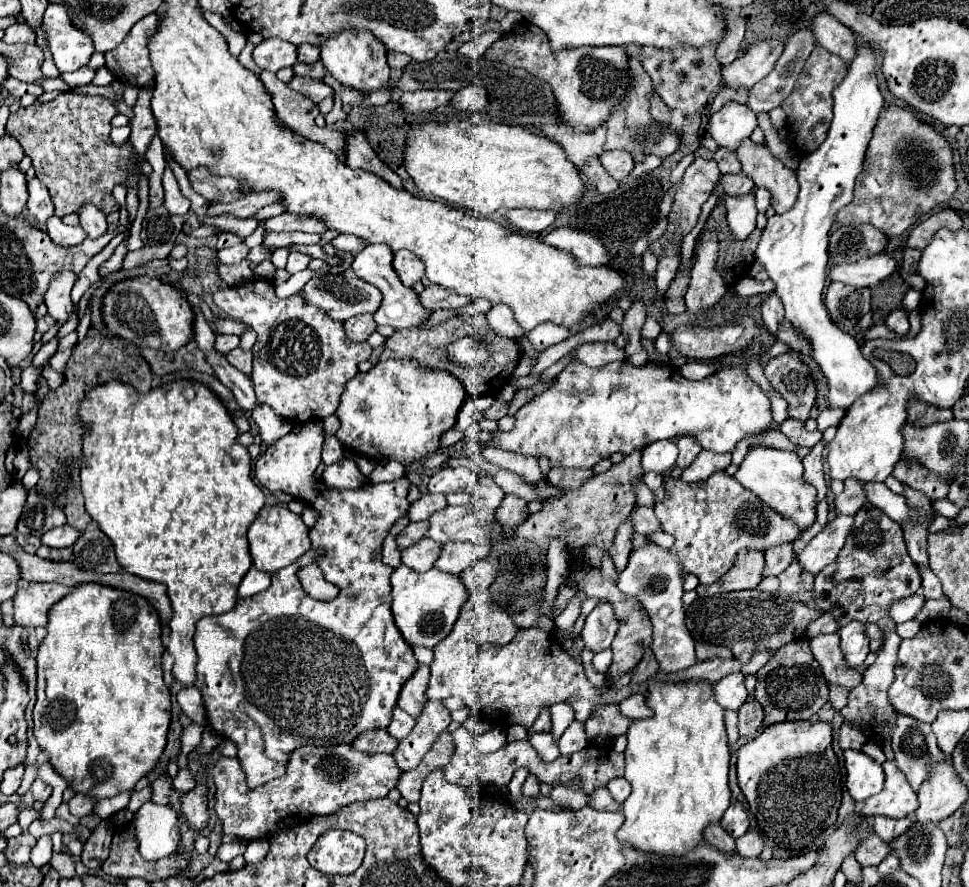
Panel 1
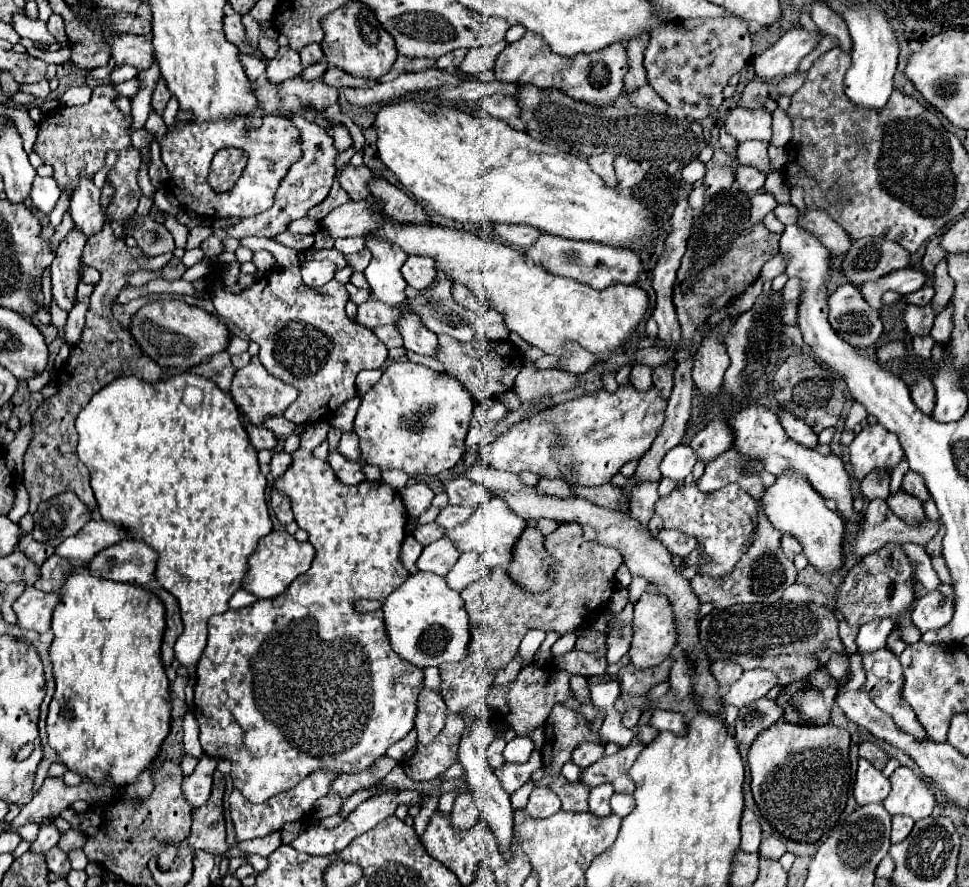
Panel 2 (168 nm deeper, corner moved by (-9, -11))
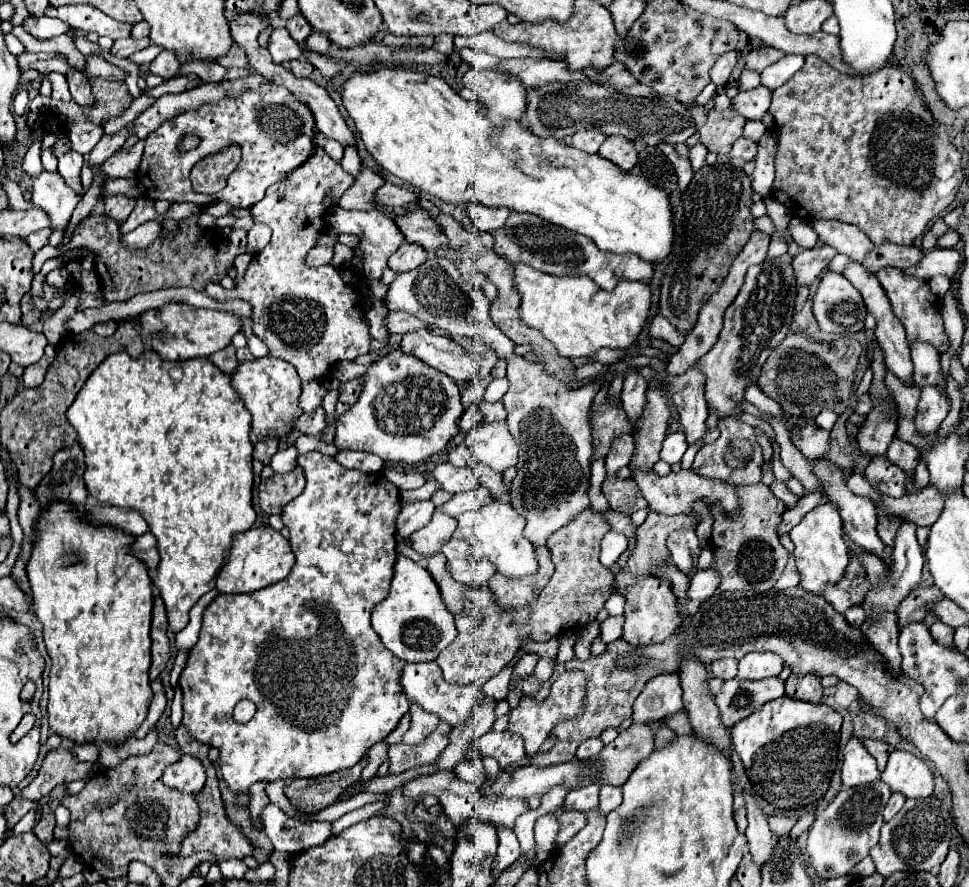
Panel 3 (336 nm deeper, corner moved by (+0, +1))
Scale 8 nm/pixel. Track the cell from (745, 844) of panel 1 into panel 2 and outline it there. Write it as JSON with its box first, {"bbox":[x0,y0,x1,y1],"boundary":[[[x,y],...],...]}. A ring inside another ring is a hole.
{"bbox":[760,834,786,859],"boundary":[[[778,834],[766,837],[760,843],[760,855],[762,857],[770,857],[770,859],[780,859],[786,853],[786,841],[785,837],[782,835],[778,836]]]}

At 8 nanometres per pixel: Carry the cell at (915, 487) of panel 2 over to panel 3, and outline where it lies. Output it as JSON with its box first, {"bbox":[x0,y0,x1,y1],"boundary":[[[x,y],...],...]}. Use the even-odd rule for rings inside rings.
{"bbox":[887,439,919,473],"boundary":[[[893,439],[887,449],[887,459],[893,461],[893,465],[903,469],[905,473],[913,473],[915,467],[919,465],[919,451],[911,443]]]}

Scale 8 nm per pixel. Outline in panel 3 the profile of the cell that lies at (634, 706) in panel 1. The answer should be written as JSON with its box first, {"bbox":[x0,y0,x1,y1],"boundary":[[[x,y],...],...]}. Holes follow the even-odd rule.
{"bbox":[665,709,693,735],"boundary":[[[683,709],[677,711],[677,713],[671,713],[671,715],[665,719],[665,723],[667,723],[667,727],[673,729],[677,735],[691,735],[691,733],[693,733],[693,729],[691,729],[691,725],[689,725],[689,719],[687,719],[687,713],[685,713]]]}

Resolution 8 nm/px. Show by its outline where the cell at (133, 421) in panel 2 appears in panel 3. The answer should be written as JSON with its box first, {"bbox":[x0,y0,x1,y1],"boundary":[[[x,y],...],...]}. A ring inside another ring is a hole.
{"bbox":[67,349,257,633],"boundary":[[[149,349],[139,359],[131,359],[127,353],[109,355],[85,381],[77,399],[67,409],[67,419],[73,425],[73,429],[77,431],[77,441],[83,449],[83,455],[85,455],[85,485],[87,485],[89,495],[95,497],[99,503],[129,507],[129,509],[139,511],[145,517],[145,521],[149,523],[149,531],[157,537],[157,549],[159,549],[159,555],[161,555],[161,563],[157,565],[157,575],[155,575],[153,583],[161,591],[161,597],[165,601],[171,631],[179,633],[181,629],[185,629],[185,625],[189,621],[191,607],[207,591],[215,589],[217,573],[223,567],[223,563],[227,561],[227,555],[229,555],[229,549],[231,549],[231,537],[239,531],[247,531],[249,527],[253,527],[253,523],[257,519],[257,513],[255,513],[253,503],[251,503],[251,493],[253,493],[253,457],[251,457],[253,443],[249,439],[249,429],[251,429],[249,411],[245,409],[243,401],[239,399],[239,395],[231,387],[231,377],[221,373],[209,359],[187,359],[187,361],[179,361],[179,363],[167,363],[155,351]],[[171,367],[181,367],[183,369],[185,375],[183,375],[181,381],[173,381],[169,377]]]}

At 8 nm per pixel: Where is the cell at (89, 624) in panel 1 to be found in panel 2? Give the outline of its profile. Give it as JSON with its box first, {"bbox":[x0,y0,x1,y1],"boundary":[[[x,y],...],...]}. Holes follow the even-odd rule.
{"bbox":[48,563,172,785],"boundary":[[[86,563],[86,565],[80,565],[80,567],[72,567],[72,573],[62,583],[60,603],[56,605],[56,609],[52,613],[52,631],[54,631],[54,641],[52,641],[52,647],[50,647],[50,659],[54,663],[56,693],[54,693],[54,699],[50,703],[50,713],[48,713],[48,743],[50,743],[50,747],[54,751],[58,751],[60,761],[70,771],[82,773],[90,781],[98,781],[98,785],[102,781],[108,781],[112,785],[136,783],[142,769],[148,767],[156,759],[156,755],[160,751],[160,745],[170,731],[172,705],[170,705],[166,671],[164,671],[164,665],[162,665],[162,659],[160,659],[160,643],[162,643],[162,635],[164,635],[164,605],[162,605],[162,601],[152,591],[148,591],[144,587],[138,587],[138,585],[132,585],[132,583],[118,583],[118,581],[102,579],[102,577],[92,577],[90,569],[88,569],[88,563]]]}

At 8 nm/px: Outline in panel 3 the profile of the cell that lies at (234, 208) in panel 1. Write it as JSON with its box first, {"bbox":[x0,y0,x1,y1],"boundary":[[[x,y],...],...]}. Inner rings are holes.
{"bbox":[205,135,369,383],"boundary":[[[321,135],[315,137],[313,155],[293,169],[285,181],[271,185],[261,203],[251,207],[255,223],[271,227],[273,237],[269,245],[251,259],[243,281],[231,291],[223,287],[205,287],[207,297],[215,301],[241,299],[253,309],[253,333],[269,347],[271,357],[279,357],[297,367],[301,383],[323,381],[333,365],[339,361],[353,361],[355,357],[369,353],[369,325],[363,311],[355,305],[355,273],[339,271],[331,265],[309,269],[301,263],[311,247],[315,247],[315,235],[324,228],[325,211],[329,195],[339,199],[345,189],[353,185],[353,175],[343,171],[321,145]]]}

